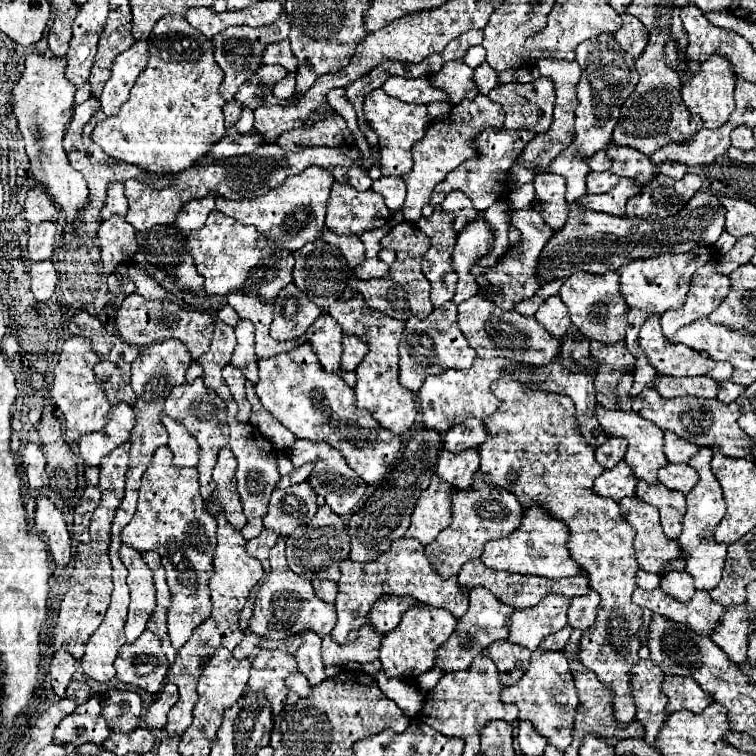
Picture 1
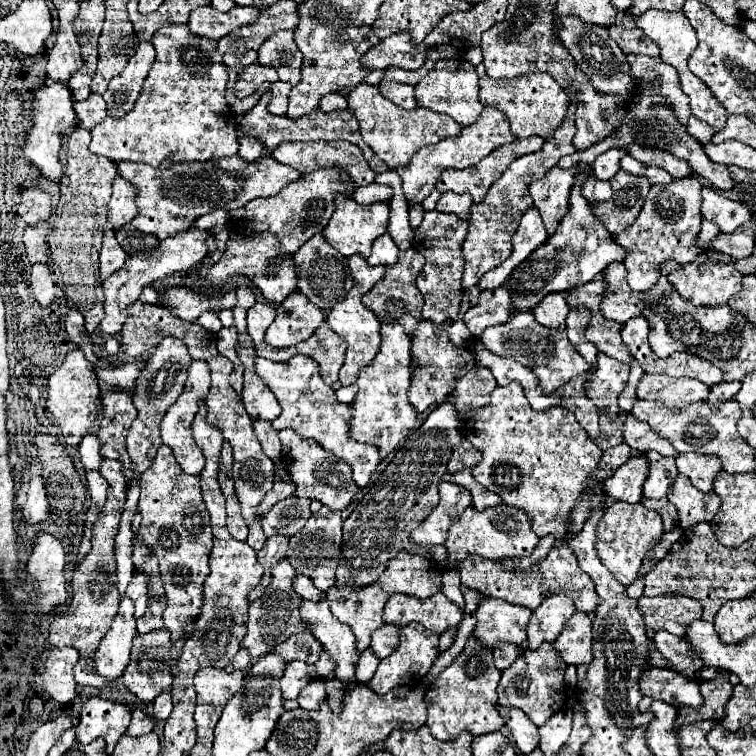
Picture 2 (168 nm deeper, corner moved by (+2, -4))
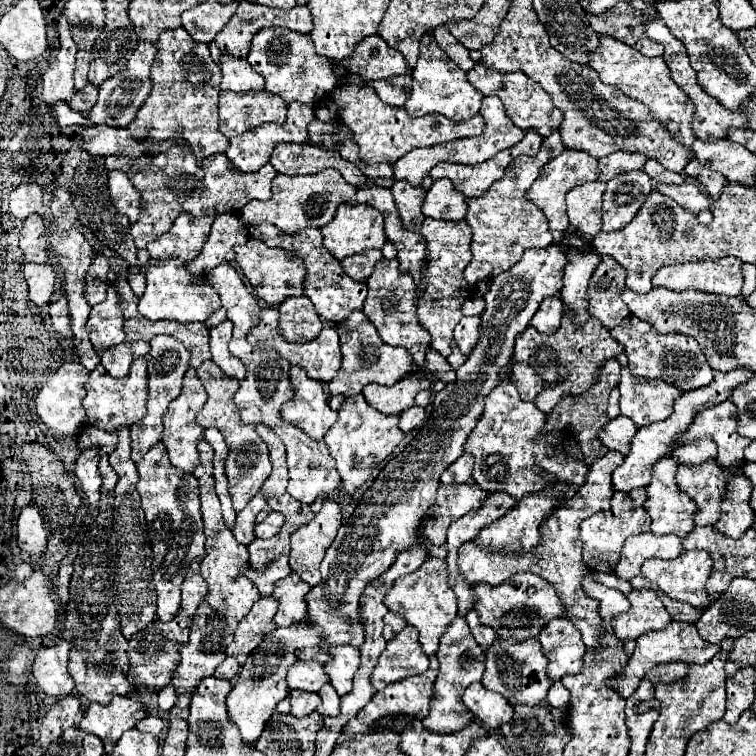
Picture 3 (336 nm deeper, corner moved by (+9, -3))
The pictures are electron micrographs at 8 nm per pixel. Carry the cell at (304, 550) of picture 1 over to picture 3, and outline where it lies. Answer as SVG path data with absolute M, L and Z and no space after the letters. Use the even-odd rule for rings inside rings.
M326 498L314 518L298 528L290 538L290 568L300 574L300 578L310 586L318 586L318 582L322 582L318 566L326 550L334 542L340 524L340 506L336 504L336 500Z

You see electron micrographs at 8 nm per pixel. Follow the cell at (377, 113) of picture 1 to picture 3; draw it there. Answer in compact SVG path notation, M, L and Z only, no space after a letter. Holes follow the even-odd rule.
M358 84L338 86L330 92L330 98L338 104L338 116L352 130L354 140L360 146L360 160L366 164L378 164L378 162L394 164L400 156L404 156L412 148L436 146L456 138L470 138L470 136L482 134L484 130L484 120L480 114L464 122L448 120L442 114L426 114L422 118L410 118L410 114L406 114L404 108L394 108L384 104L374 92L374 88L368 84L366 86L358 86Z

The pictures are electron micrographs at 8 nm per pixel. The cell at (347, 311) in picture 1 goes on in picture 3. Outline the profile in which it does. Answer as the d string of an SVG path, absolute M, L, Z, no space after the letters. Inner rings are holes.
M362 392L354 398L344 398L336 424L324 436L324 442L328 444L328 450L334 456L336 468L342 476L342 490L346 494L358 490L372 476L374 468L392 454L402 438L404 434L398 430L398 414L382 414L380 410L374 410L374 406L362 398Z

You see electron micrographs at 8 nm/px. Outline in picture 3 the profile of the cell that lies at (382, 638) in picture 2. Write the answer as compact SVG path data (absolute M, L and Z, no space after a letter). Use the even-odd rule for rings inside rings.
M388 612L384 618L384 638L390 640L394 638L394 634L398 634L398 630L402 630L406 626L406 620L394 612Z

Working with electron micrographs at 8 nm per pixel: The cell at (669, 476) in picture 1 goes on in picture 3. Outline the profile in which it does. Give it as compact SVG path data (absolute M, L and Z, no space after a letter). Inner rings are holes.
M704 462L702 466L678 466L676 484L686 492L698 506L694 522L700 526L710 526L720 518L720 500L726 492L726 482L730 476L742 472L742 464L734 470L718 468L716 462Z

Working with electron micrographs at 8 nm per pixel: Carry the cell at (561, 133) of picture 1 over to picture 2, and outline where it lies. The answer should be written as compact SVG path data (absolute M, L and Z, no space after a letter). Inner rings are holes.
M573 103L573 107L569 107L567 117L565 117L565 123L555 131L555 135L553 135L551 139L545 141L545 147L543 147L541 151L529 153L529 155L523 155L523 157L515 159L515 161L511 163L511 167L507 167L507 171L501 175L501 179L497 179L497 181L491 185L489 193L485 195L485 199L483 199L481 203L477 203L477 205L471 207L471 217L469 217L469 223L471 223L471 225L469 225L467 239L465 239L465 243L463 243L463 255L465 255L463 287L465 287L465 289L477 285L477 281L479 281L487 271L495 269L497 265L501 265L501 263L511 255L511 251L513 251L513 247L511 247L511 237L515 235L515 231L517 231L517 227L519 227L519 221L521 221L523 213L525 213L529 207L533 207L533 199L531 199L527 187L529 187L533 181L541 179L541 177L545 175L545 171L549 171L551 167L555 167L561 157L571 155L571 153L575 151L575 149L573 149L573 135L575 135L575 127L573 127L573 109L575 109L575 103Z

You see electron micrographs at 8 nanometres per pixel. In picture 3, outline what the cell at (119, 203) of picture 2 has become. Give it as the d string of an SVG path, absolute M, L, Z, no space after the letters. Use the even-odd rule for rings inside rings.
M120 170L108 172L108 192L118 212L126 214L130 222L134 222L140 214L140 196L124 172Z

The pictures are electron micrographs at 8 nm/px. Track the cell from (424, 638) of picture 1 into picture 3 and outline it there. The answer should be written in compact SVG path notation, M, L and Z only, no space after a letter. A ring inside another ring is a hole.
M406 626L396 638L392 638L378 658L378 664L370 676L374 690L384 690L388 684L404 680L428 670L428 656L418 640L418 630Z

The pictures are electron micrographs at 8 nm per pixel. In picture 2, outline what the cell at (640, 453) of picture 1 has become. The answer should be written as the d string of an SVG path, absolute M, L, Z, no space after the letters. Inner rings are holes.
M655 451L645 453L649 459L649 481L645 481L643 495L645 497L665 497L673 479L679 475L673 457L657 455Z

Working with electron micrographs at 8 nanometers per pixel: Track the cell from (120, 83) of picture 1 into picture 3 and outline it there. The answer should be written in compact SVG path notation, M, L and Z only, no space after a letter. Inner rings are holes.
M140 42L138 48L132 52L126 68L120 70L114 78L108 78L100 86L98 102L88 114L88 118L94 124L106 124L106 126L120 128L120 126L128 126L134 120L138 108L142 106L142 102L146 100L150 92L150 64L154 62L154 56L156 56L156 46L150 42Z

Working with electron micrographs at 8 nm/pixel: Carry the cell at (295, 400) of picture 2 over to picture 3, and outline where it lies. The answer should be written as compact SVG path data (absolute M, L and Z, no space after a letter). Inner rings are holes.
M290 366L290 386L294 398L282 406L282 418L298 426L310 438L322 440L338 416L338 412L328 406L322 382L308 378L302 366Z

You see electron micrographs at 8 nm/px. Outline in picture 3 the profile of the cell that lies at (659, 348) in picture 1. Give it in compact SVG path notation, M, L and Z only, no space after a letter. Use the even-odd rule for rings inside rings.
M634 316L624 318L616 328L610 330L610 334L616 342L624 346L624 352L628 356L628 368L636 376L660 378L684 392L706 386L714 378L712 368L708 366L706 356L700 350L698 342L686 334L656 334L648 322L642 322L640 318Z

